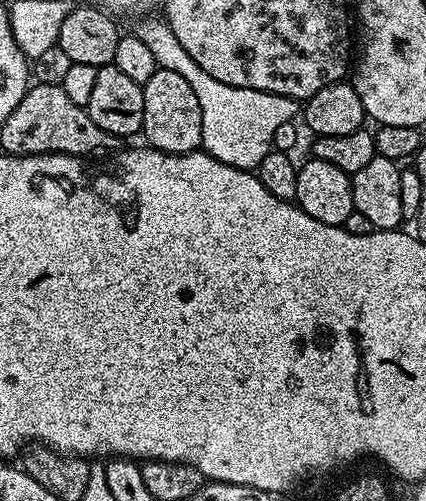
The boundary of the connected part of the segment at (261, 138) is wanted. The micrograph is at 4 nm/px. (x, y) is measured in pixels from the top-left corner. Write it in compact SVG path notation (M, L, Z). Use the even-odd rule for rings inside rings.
M156 16L145 17L148 19L138 27L140 39L149 46L159 69L178 72L178 76L183 76L186 84L194 88L194 96L198 96L198 105L202 107L200 144L204 153L214 156L214 160L222 160L222 164L230 164L230 168L255 171L274 149L274 143L281 133L279 130L295 114L297 117L297 99L267 94L254 88L234 88L230 84L222 84L222 80L214 80L214 76L198 68L190 52L178 44L178 36L174 36L167 21L160 16L152 17Z

